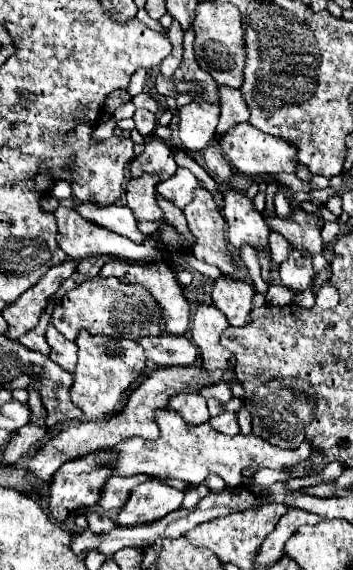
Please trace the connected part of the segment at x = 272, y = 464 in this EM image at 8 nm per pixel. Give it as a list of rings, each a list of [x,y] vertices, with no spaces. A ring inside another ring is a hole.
[[[163,410],[163,412],[157,412],[157,424],[159,424],[159,430],[161,430],[161,436],[159,440],[143,440],[143,438],[135,438],[135,440],[125,440],[123,444],[117,444],[115,448],[109,448],[109,450],[115,450],[119,452],[115,464],[113,464],[113,470],[115,474],[119,476],[135,476],[135,474],[149,474],[153,478],[159,478],[159,480],[165,480],[165,478],[179,478],[179,480],[185,480],[185,482],[191,482],[191,484],[203,484],[205,478],[209,474],[217,474],[225,480],[227,488],[239,488],[245,484],[245,476],[243,476],[243,470],[245,468],[271,468],[271,470],[287,470],[291,466],[297,466],[305,460],[309,460],[311,456],[311,444],[303,442],[297,450],[281,450],[277,446],[271,446],[269,442],[265,442],[263,438],[255,436],[255,434],[237,434],[237,436],[229,436],[229,434],[221,434],[217,430],[211,428],[211,424],[201,424],[201,426],[187,426],[181,416],[173,410]]]

